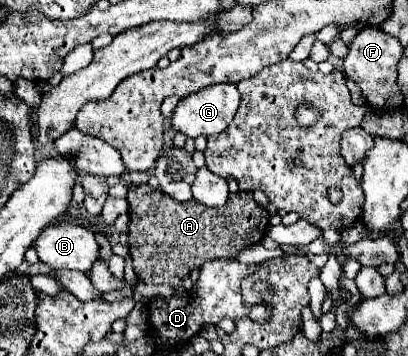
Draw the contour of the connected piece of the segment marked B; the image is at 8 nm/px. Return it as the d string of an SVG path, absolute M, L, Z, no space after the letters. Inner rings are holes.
M72 223L46 227L34 243L42 263L52 269L90 271L100 259L100 243L96 235Z

